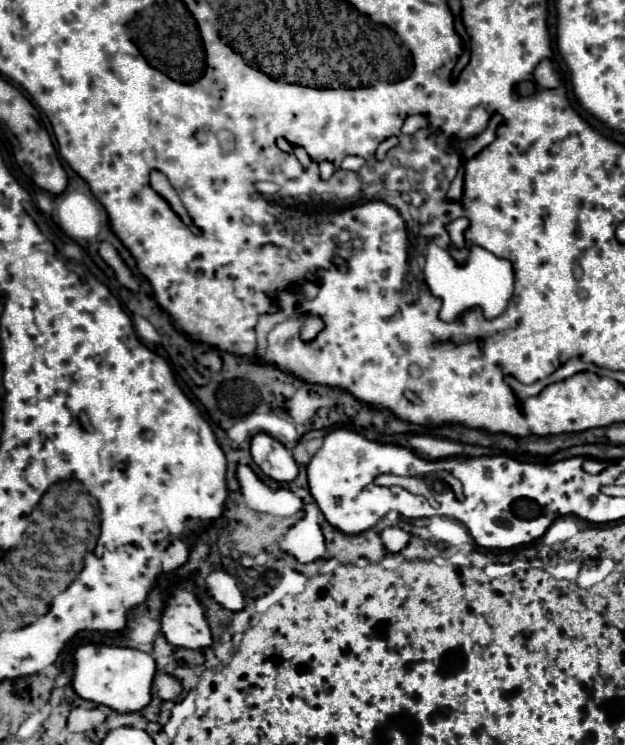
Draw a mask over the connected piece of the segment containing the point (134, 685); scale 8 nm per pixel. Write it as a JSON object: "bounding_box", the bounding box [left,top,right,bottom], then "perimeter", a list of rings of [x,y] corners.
{"bounding_box":[72,644,156,714],"perimeter":[[[86,644],[76,650],[74,658],[76,658],[76,666],[74,666],[72,686],[80,698],[108,706],[118,714],[140,712],[150,704],[152,680],[156,674],[156,662],[150,654],[144,654],[134,648]]]}

